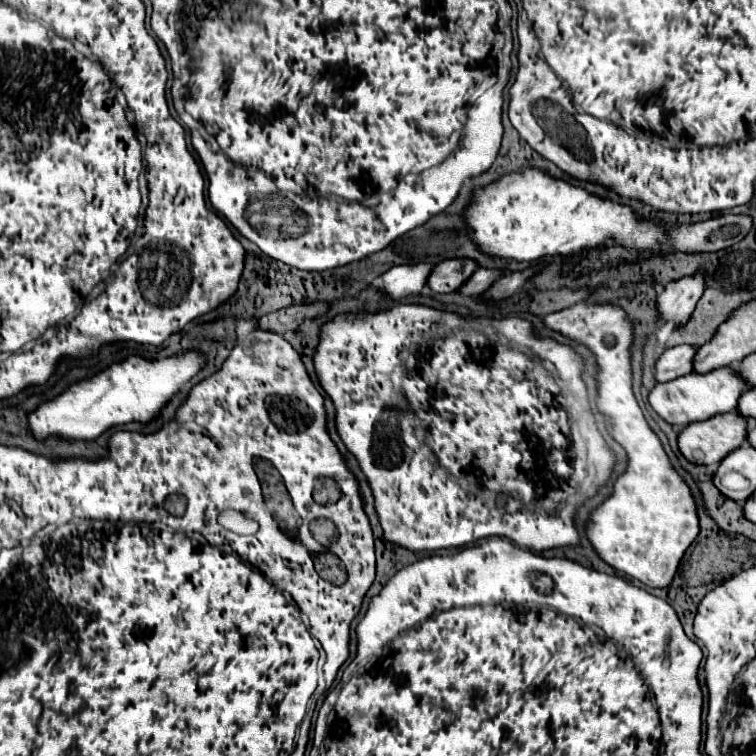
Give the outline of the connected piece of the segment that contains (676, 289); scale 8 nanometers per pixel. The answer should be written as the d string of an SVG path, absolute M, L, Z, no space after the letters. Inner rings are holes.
M685 276L683 280L669 282L661 296L657 296L657 308L661 310L663 320L673 320L677 324L687 322L697 300L705 292L705 282L703 276Z

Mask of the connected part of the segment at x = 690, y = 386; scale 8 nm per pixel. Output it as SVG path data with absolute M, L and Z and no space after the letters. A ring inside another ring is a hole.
M727 366L727 368L719 368L715 372L707 372L707 374L691 372L677 380L657 384L649 394L649 404L669 424L687 426L691 422L707 420L707 416L711 418L715 414L735 410L735 404L739 402L739 394L743 394L745 390L747 390L747 382L743 382L743 378L739 376L739 372L735 368Z

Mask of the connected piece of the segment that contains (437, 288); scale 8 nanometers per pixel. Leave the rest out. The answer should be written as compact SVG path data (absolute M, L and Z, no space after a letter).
M449 258L437 264L429 276L429 286L433 292L447 294L459 290L475 272L479 264L471 258Z

